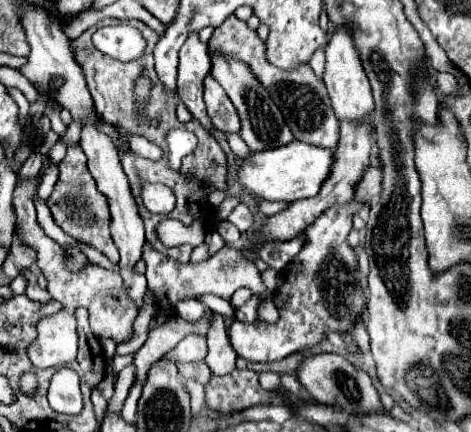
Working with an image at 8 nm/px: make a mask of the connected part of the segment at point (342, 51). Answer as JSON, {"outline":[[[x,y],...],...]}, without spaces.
{"outline":[[[345,27],[337,29],[325,47],[325,55],[327,55],[327,63],[325,63],[323,81],[327,85],[335,115],[339,119],[347,119],[347,121],[359,121],[359,117],[373,115],[373,97],[371,97],[369,79],[363,71],[359,51],[355,49],[355,45],[351,41],[351,29],[345,29]]]}

